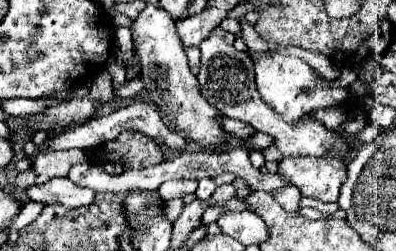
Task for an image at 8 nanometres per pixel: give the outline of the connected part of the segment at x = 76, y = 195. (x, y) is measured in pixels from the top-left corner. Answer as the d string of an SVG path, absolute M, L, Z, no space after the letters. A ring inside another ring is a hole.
M68 177L50 179L44 185L32 185L32 187L28 187L24 191L24 195L30 201L42 201L46 205L60 203L60 205L66 205L70 209L76 209L76 207L82 207L82 205L90 205L94 201L94 191L92 189L78 187Z

